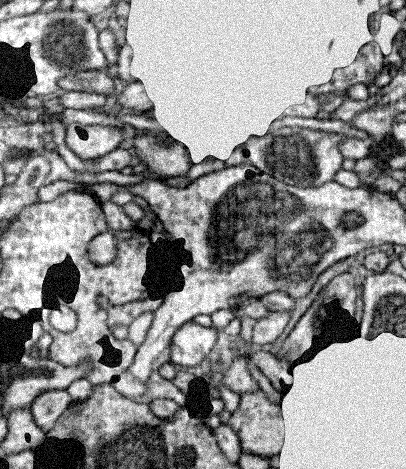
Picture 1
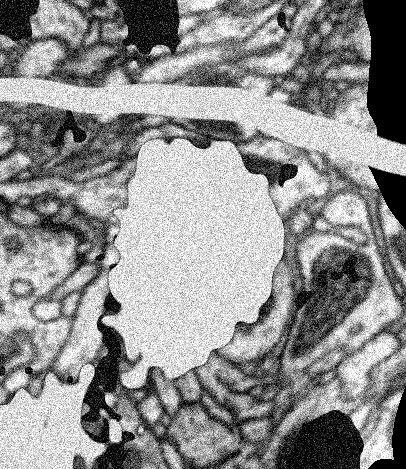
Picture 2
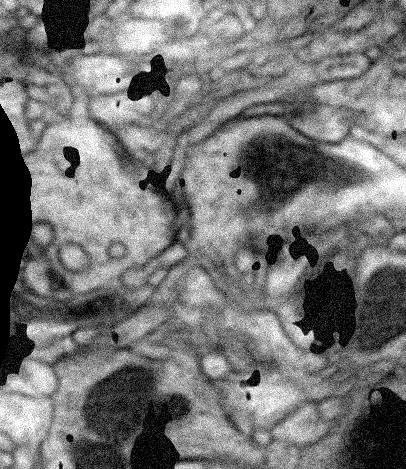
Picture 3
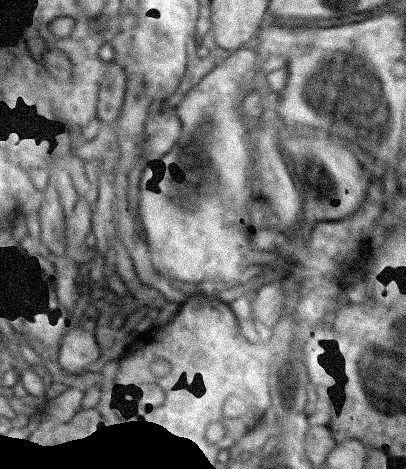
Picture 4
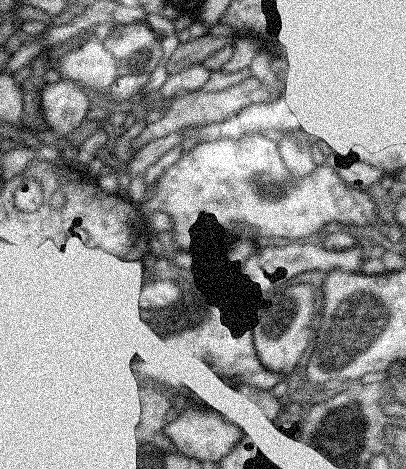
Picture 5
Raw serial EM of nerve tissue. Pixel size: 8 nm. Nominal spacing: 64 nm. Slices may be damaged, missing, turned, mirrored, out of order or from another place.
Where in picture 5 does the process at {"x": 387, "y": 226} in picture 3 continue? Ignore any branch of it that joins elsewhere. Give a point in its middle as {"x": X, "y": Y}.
{"x": 342, "y": 240}

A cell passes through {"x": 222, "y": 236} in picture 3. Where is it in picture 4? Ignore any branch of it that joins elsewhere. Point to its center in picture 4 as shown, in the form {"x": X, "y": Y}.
{"x": 193, "y": 204}

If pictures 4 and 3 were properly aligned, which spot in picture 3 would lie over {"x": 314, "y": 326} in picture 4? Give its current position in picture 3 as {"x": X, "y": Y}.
{"x": 168, "y": 323}

